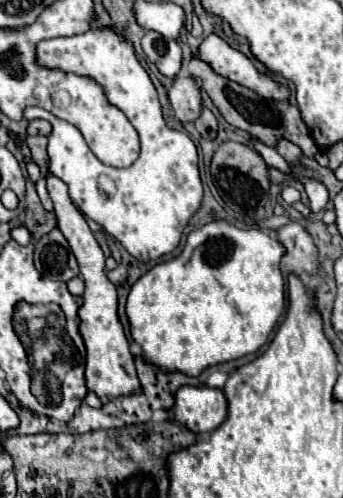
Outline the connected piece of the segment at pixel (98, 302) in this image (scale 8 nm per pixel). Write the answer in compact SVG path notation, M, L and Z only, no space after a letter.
M45 175L45 177L47 177L49 195L53 199L53 207L57 213L59 229L61 229L63 237L69 241L69 245L77 257L77 263L79 263L79 269L81 269L81 275L85 281L83 307L79 309L79 319L81 319L79 333L87 347L87 365L85 365L87 387L89 387L89 391L97 393L99 397L109 397L109 399L123 397L123 395L135 395L135 393L139 393L139 377L135 371L135 359L129 351L129 341L125 337L123 325L117 315L117 289L105 275L105 255L103 255L99 243L95 241L85 217L79 213L79 209L69 199L67 185L53 175Z

